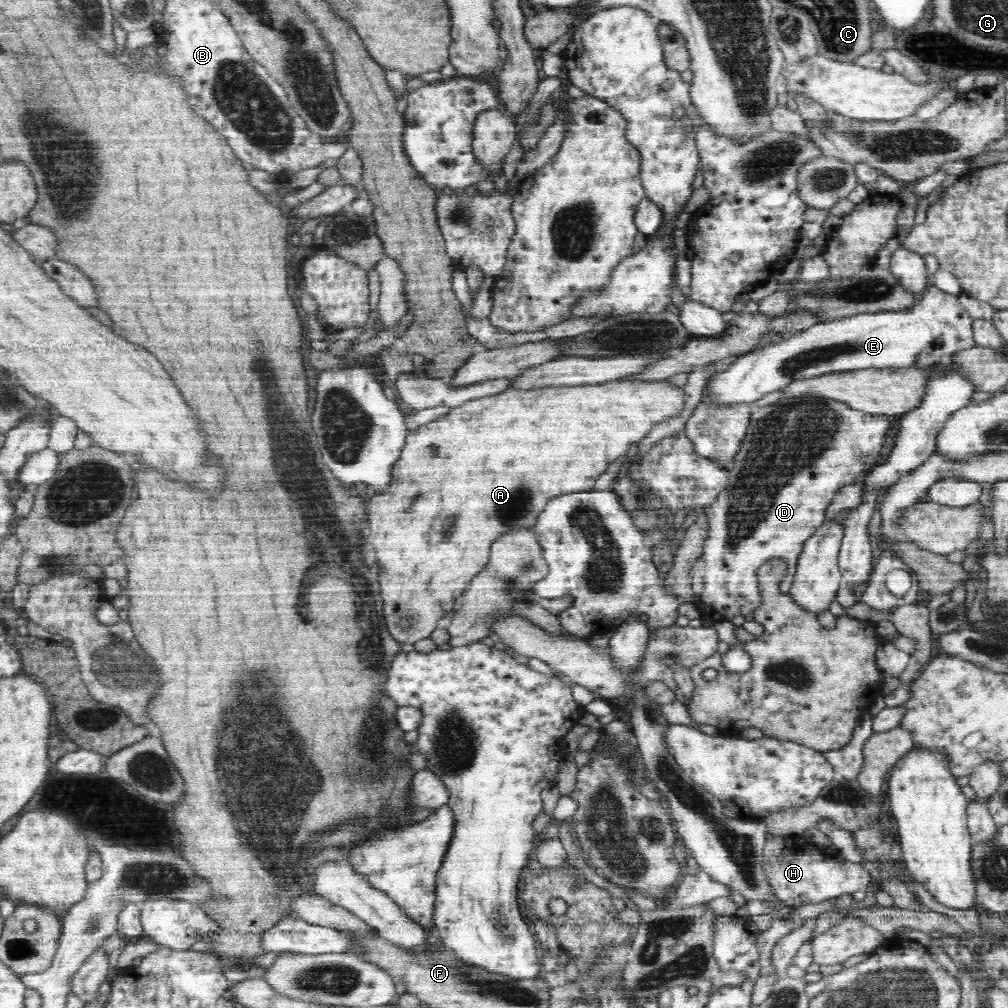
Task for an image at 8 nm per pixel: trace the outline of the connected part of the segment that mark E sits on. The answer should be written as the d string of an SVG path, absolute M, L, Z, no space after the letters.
M936 285L927 288L912 308L906 310L862 313L842 317L832 321L820 322L794 336L770 343L746 355L738 357L733 363L711 376L710 384L704 387L702 404L711 407L727 407L728 404L749 404L760 400L770 392L783 390L795 380L804 380L830 374L861 370L864 368L924 368L936 364L943 356L960 352L976 346L973 337L973 318L966 312L957 296L942 292Z

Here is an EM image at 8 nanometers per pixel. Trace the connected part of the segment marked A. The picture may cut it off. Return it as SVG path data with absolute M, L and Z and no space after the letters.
M620 379L605 382L604 384L590 384L590 386L549 386L542 388L531 388L530 390L508 389L496 395L489 395L465 402L463 406L450 410L429 424L410 433L407 437L405 447L401 450L400 458L393 466L393 478L385 491L376 494L366 502L368 522L370 522L370 538L368 544L374 548L376 558L382 566L380 576L380 588L384 598L384 616L390 634L399 643L414 644L419 640L428 638L437 627L440 618L449 616L448 610L454 610L454 600L462 596L462 590L468 586L468 582L482 572L482 568L488 564L490 558L490 544L503 536L502 532L508 533L512 529L533 529L539 514L546 508L551 498L560 496L564 492L582 492L582 488L592 488L596 474L604 474L606 468L622 458L628 448L642 440L656 424L664 423L665 420L680 416L684 410L686 396L684 389L666 380L641 381Z

